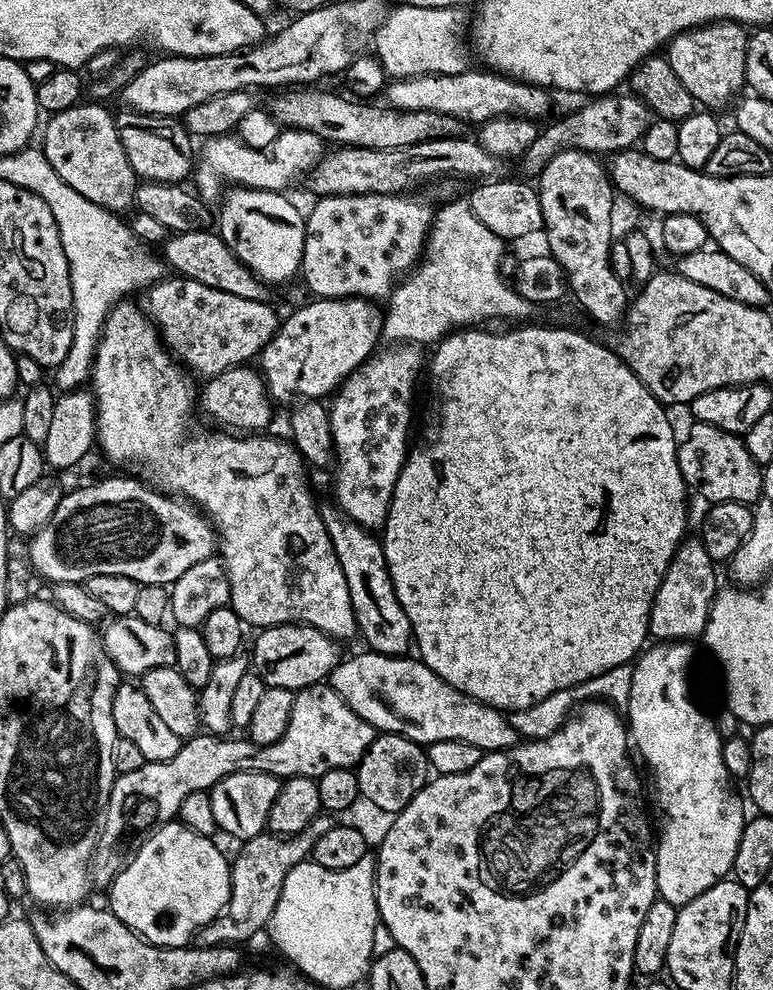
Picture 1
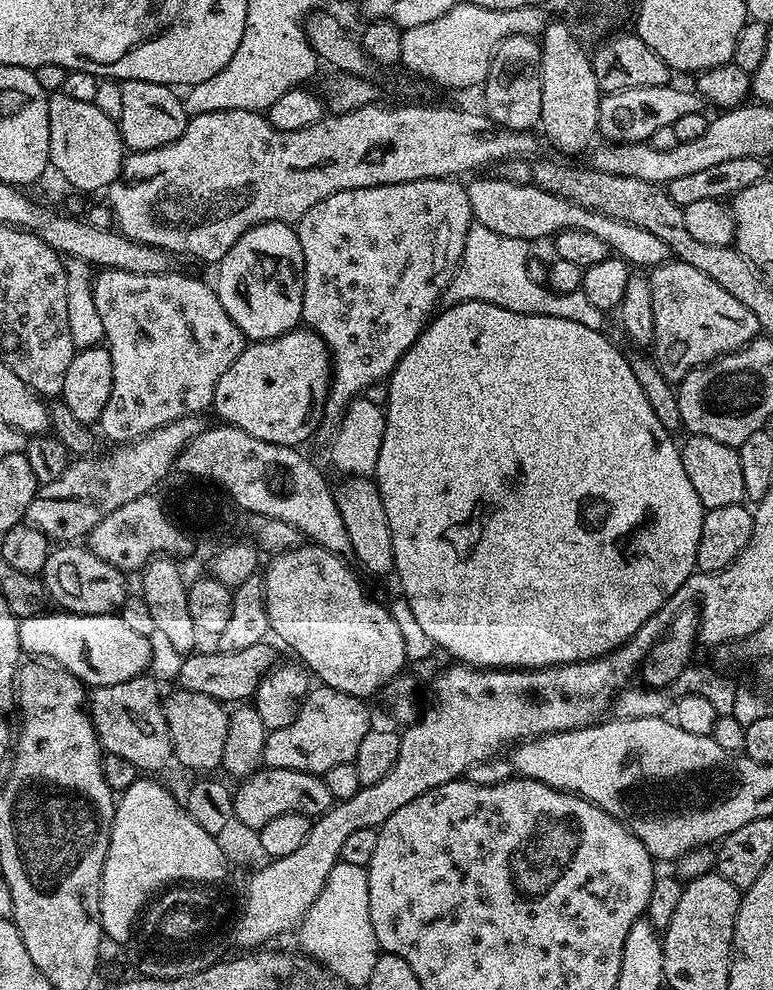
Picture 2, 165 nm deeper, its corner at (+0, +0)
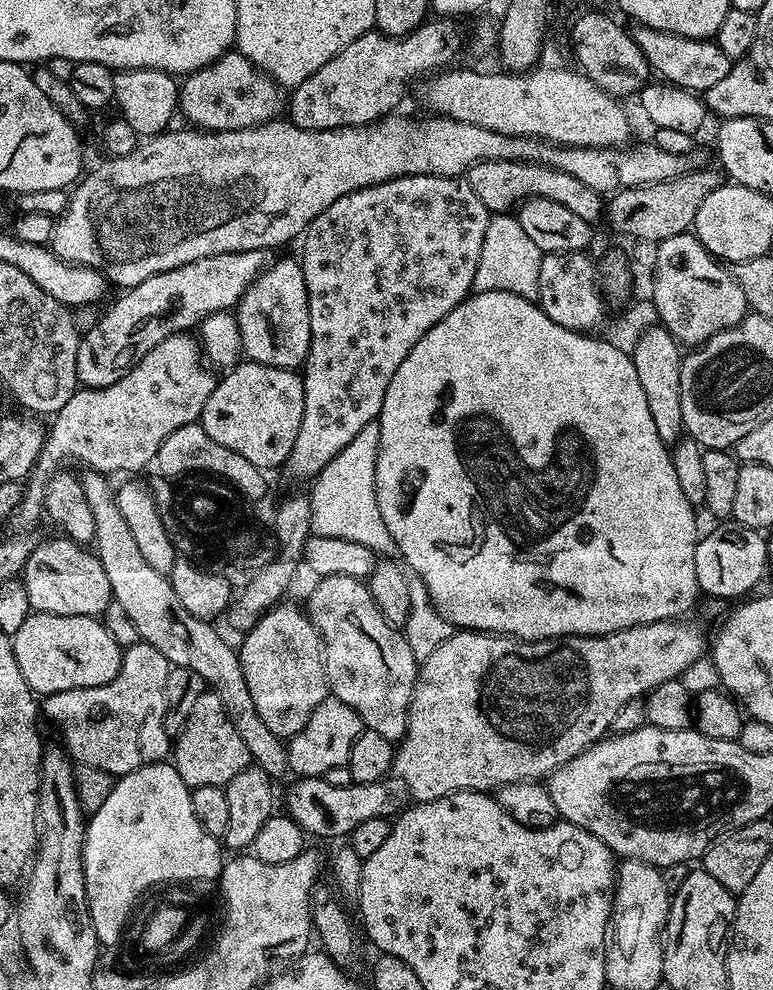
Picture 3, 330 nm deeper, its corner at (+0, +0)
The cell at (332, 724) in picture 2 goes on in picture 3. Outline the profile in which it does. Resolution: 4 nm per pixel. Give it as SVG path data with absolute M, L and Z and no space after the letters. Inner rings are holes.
M329 694L324 701L317 706L314 714L310 714L310 722L302 726L297 736L287 741L288 767L297 777L322 776L326 770L334 770L334 766L345 766L350 758L350 750L354 750L354 742L360 737L362 725L360 715L346 702L342 702L337 696Z

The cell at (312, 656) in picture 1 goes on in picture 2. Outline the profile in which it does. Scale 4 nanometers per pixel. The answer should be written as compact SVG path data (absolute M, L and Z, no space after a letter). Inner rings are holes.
M268 642L255 644L237 652L212 650L209 656L203 650L185 655L181 659L184 661L181 662L180 669L176 672L177 678L180 679L179 687L185 692L206 694L228 706L235 705L237 702L251 701L262 678L277 663L278 657L270 645L271 643Z

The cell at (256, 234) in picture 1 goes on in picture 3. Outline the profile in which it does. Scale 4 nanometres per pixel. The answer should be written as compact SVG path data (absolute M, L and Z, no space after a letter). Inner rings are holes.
M273 259L272 263L256 277L256 280L242 294L234 309L236 325L240 327L240 347L247 359L279 368L299 369L310 350L310 306L306 294L306 278L300 269L299 259Z

